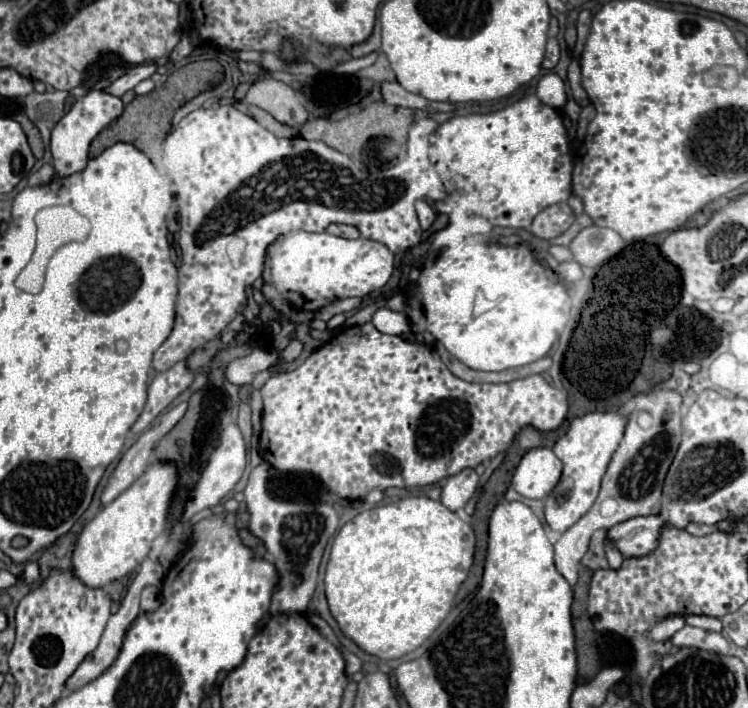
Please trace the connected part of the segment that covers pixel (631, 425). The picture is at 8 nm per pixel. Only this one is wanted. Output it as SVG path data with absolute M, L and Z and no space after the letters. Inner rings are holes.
M653 389L635 397L635 409L627 417L623 439L609 461L597 501L593 503L589 513L585 513L555 543L555 567L569 585L577 583L581 557L587 553L591 535L597 529L611 529L613 525L627 519L659 513L663 491L661 485L683 437L681 403L683 397L671 389Z

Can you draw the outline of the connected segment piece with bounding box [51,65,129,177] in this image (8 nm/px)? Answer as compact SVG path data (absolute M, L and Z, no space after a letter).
M117 65L117 67L107 67L105 69L105 77L101 77L87 95L77 97L73 107L69 109L69 113L53 127L51 131L51 153L53 153L53 165L59 177L69 177L75 173L81 173L87 167L89 161L89 145L91 141L97 137L97 133L101 129L105 129L107 125L111 125L115 119L121 117L125 103L121 101L121 97L115 97L111 93L105 93L103 89L109 87L115 79L119 79L121 75L125 75L129 71L129 67L125 65Z

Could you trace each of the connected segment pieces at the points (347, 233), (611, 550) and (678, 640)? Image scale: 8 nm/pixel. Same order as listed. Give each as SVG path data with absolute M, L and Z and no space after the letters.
M329 225L327 233L337 235L337 237L345 237L345 239L359 239L359 231L351 225Z
M605 541L605 553L607 553L607 559L609 559L609 567L611 569L619 569L619 565L621 565L621 561L623 561L623 555L621 555L621 551L613 545L613 541Z
M685 625L681 631L677 631L671 637L671 643L675 647L695 647L695 649L707 649L707 651L715 651L715 653L729 651L729 641L725 635L705 631L699 627L691 627L691 625Z

